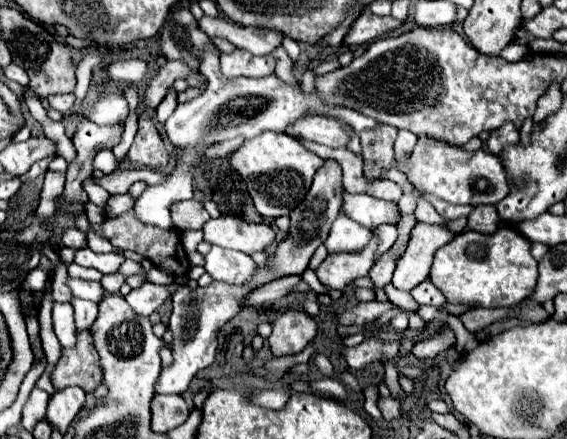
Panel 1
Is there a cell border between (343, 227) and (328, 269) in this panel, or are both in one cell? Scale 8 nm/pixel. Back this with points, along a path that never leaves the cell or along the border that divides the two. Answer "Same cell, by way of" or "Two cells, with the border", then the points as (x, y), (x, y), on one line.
Two cells, with the border (329, 254), (362, 252), (369, 245), (370, 239), (372, 239), (373, 236)

